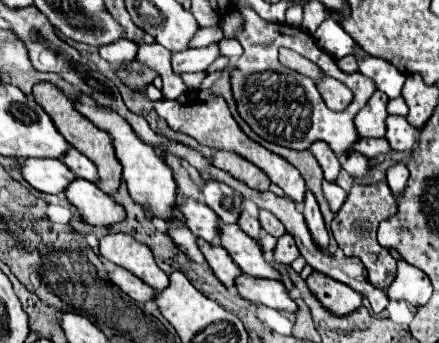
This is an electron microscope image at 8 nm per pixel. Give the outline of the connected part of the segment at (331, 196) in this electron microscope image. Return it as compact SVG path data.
M323 182L323 194L325 194L327 202L329 202L331 212L333 212L333 214L337 214L337 212L339 212L339 208L343 206L345 198L347 198L347 192L345 192L341 186L337 186L337 184Z

